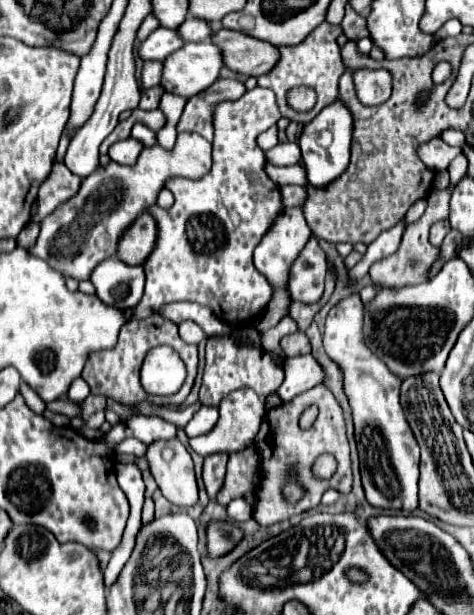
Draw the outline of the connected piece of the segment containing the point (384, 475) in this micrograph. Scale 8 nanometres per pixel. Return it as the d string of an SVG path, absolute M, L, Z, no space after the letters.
M351 295L343 301L339 301L327 315L325 321L325 335L323 335L323 347L331 361L339 365L343 371L343 389L351 405L353 413L353 425L355 425L355 441L359 449L359 461L361 461L361 477L363 477L363 489L367 495L367 501L373 507L383 509L401 509L401 511L415 511L417 507L417 479L419 479L419 445L413 437L413 431L405 419L403 407L399 403L399 387L403 379L389 371L389 367L373 355L363 345L363 303L359 295Z

